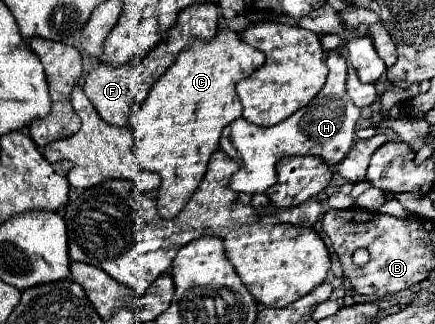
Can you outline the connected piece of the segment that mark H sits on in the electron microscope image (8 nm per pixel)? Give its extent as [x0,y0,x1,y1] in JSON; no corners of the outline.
[220,51,360,195]

